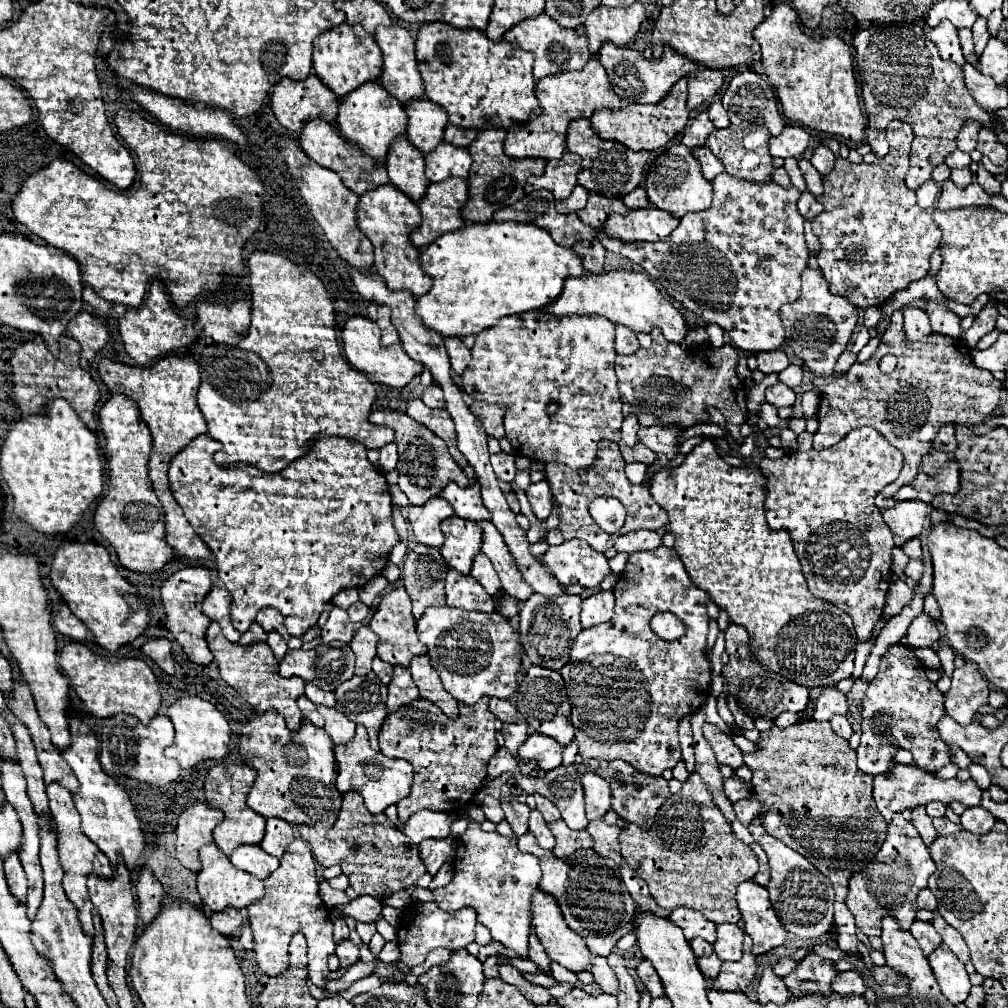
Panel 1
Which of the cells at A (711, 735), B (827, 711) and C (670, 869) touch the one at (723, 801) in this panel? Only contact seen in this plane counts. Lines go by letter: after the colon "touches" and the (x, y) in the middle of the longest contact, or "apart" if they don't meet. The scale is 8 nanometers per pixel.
A: touches (709, 744)
B: apart
C: touches (712, 797)

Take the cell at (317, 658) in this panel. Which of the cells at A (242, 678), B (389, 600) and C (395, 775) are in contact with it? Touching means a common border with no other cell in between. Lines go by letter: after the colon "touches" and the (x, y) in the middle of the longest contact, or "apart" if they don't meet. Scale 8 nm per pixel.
A: touches (289, 677)
B: apart
C: apart

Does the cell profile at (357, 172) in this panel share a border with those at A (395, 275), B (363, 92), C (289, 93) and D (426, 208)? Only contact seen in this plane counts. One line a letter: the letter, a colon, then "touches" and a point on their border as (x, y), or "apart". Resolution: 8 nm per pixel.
A: touches (374, 188)
B: touches (356, 147)
C: touches (315, 118)
D: apart

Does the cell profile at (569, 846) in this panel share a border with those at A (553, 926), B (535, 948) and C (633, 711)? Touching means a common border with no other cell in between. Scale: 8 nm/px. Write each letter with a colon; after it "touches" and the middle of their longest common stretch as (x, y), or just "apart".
A: apart
B: apart
C: apart

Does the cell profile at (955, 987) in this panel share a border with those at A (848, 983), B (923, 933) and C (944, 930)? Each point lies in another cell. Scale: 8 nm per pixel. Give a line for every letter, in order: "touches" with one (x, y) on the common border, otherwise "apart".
A: apart
B: touches (934, 949)
C: touches (953, 952)

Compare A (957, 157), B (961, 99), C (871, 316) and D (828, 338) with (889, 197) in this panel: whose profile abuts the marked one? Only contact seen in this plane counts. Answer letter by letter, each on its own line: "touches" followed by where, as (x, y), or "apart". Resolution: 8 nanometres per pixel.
A: apart
B: touches (909, 151)
C: touches (872, 306)
D: touches (835, 294)

